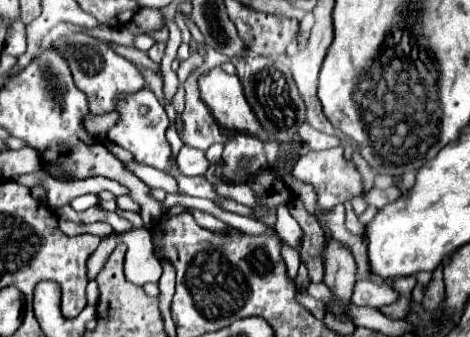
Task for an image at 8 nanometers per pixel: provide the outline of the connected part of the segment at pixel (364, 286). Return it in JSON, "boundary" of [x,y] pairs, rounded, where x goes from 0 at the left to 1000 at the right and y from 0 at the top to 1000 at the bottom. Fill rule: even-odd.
{"boundary":[[[762,831],[753,849],[749,896],[762,908],[809,914],[834,902],[849,887],[849,869],[819,843],[802,843],[794,831]]]}

